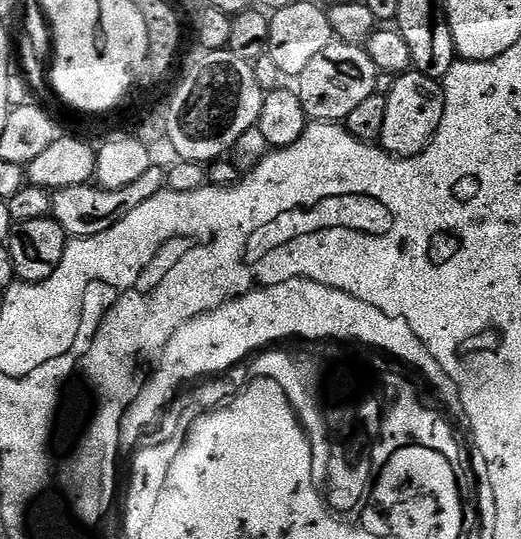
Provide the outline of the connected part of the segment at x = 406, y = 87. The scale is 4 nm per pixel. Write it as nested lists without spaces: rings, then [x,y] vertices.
[[[409,70],[391,81],[392,89],[386,92],[388,102],[386,108],[386,123],[382,126],[382,134],[378,141],[379,147],[391,156],[406,157],[422,154],[430,146],[438,126],[442,126],[444,113],[444,85],[437,77],[427,76],[415,70]]]

